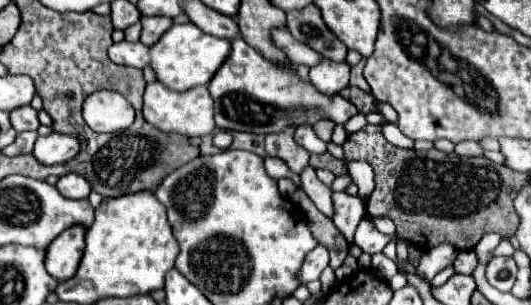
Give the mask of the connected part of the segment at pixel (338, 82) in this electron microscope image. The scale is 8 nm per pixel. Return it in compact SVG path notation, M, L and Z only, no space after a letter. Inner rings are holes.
M322 59L314 67L310 67L310 81L324 95L340 93L344 87L348 87L348 79L350 79L350 65L346 61L334 63L330 59Z

